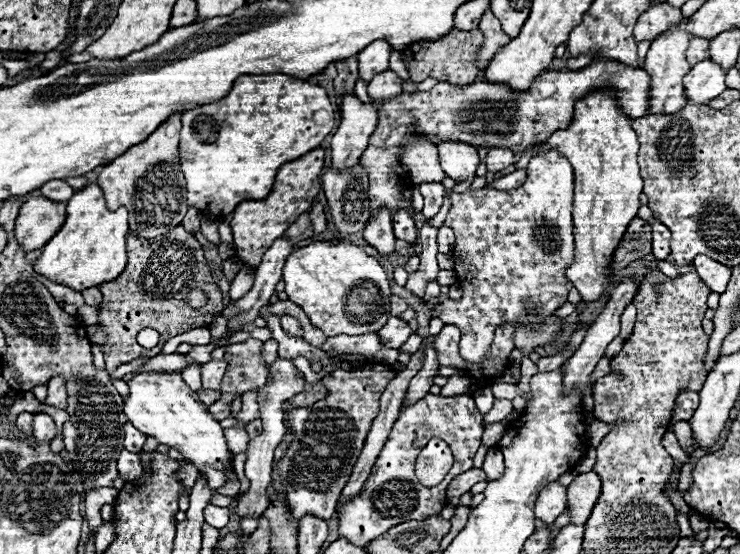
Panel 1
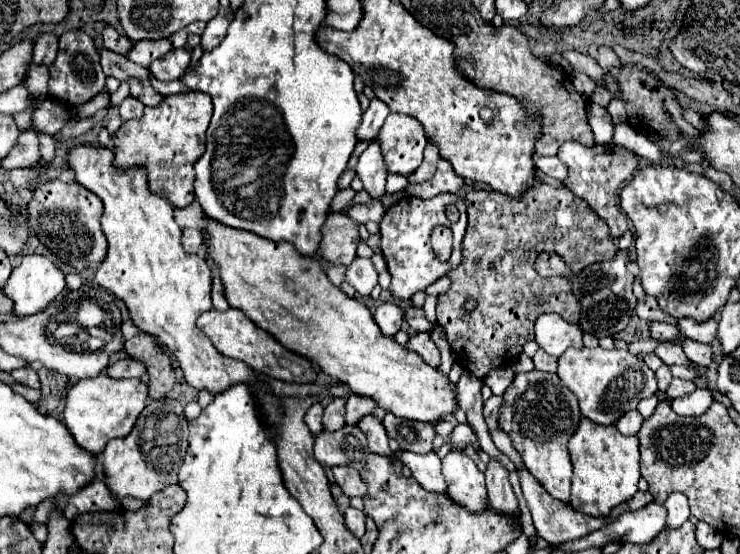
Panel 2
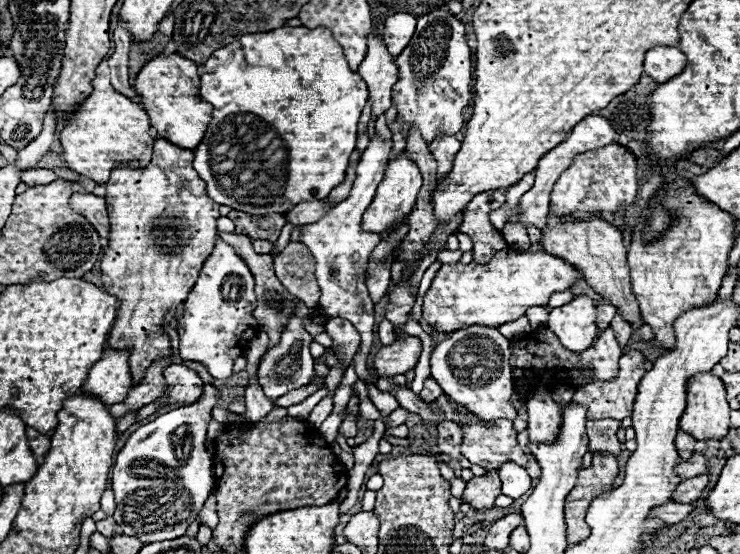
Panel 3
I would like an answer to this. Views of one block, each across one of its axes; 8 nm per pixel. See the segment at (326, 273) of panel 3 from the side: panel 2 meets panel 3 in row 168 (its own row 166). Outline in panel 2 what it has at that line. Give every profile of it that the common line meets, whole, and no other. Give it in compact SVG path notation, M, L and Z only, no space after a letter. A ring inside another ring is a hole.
M374 140L368 144L368 148L360 154L358 158L358 166L356 166L356 174L364 184L364 190L372 196L372 198L380 198L382 194L386 194L384 186L386 186L386 168L384 168L384 160L382 160L382 150L380 144Z

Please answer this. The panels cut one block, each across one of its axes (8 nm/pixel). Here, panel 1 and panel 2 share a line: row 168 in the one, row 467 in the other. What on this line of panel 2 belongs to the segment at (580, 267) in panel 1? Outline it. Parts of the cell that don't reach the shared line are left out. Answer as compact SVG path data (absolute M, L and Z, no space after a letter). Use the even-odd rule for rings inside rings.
M582 418L578 430L568 442L574 464L572 476L572 508L588 516L608 516L614 506L630 500L638 492L638 438L624 436L616 426L604 428L588 418Z

